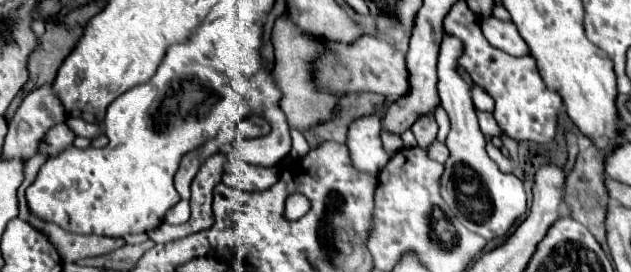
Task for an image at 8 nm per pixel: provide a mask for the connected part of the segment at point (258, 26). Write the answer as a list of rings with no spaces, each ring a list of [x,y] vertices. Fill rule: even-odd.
[[[214,19],[210,23],[202,23],[190,37],[192,39],[168,47],[156,75],[148,83],[136,85],[108,107],[104,119],[104,127],[110,129],[108,147],[68,147],[44,163],[26,191],[28,207],[36,215],[80,235],[96,233],[106,237],[124,237],[128,233],[150,231],[158,227],[164,221],[166,211],[180,201],[172,183],[180,159],[216,137],[220,131],[218,121],[238,123],[250,115],[260,115],[270,123],[271,131],[286,131],[286,127],[289,131],[286,115],[280,109],[282,91],[274,79],[274,63],[264,63],[260,57],[260,49],[264,45],[262,23],[254,23],[250,29],[238,33],[230,21]],[[58,189],[64,189],[64,199],[56,197]]]

